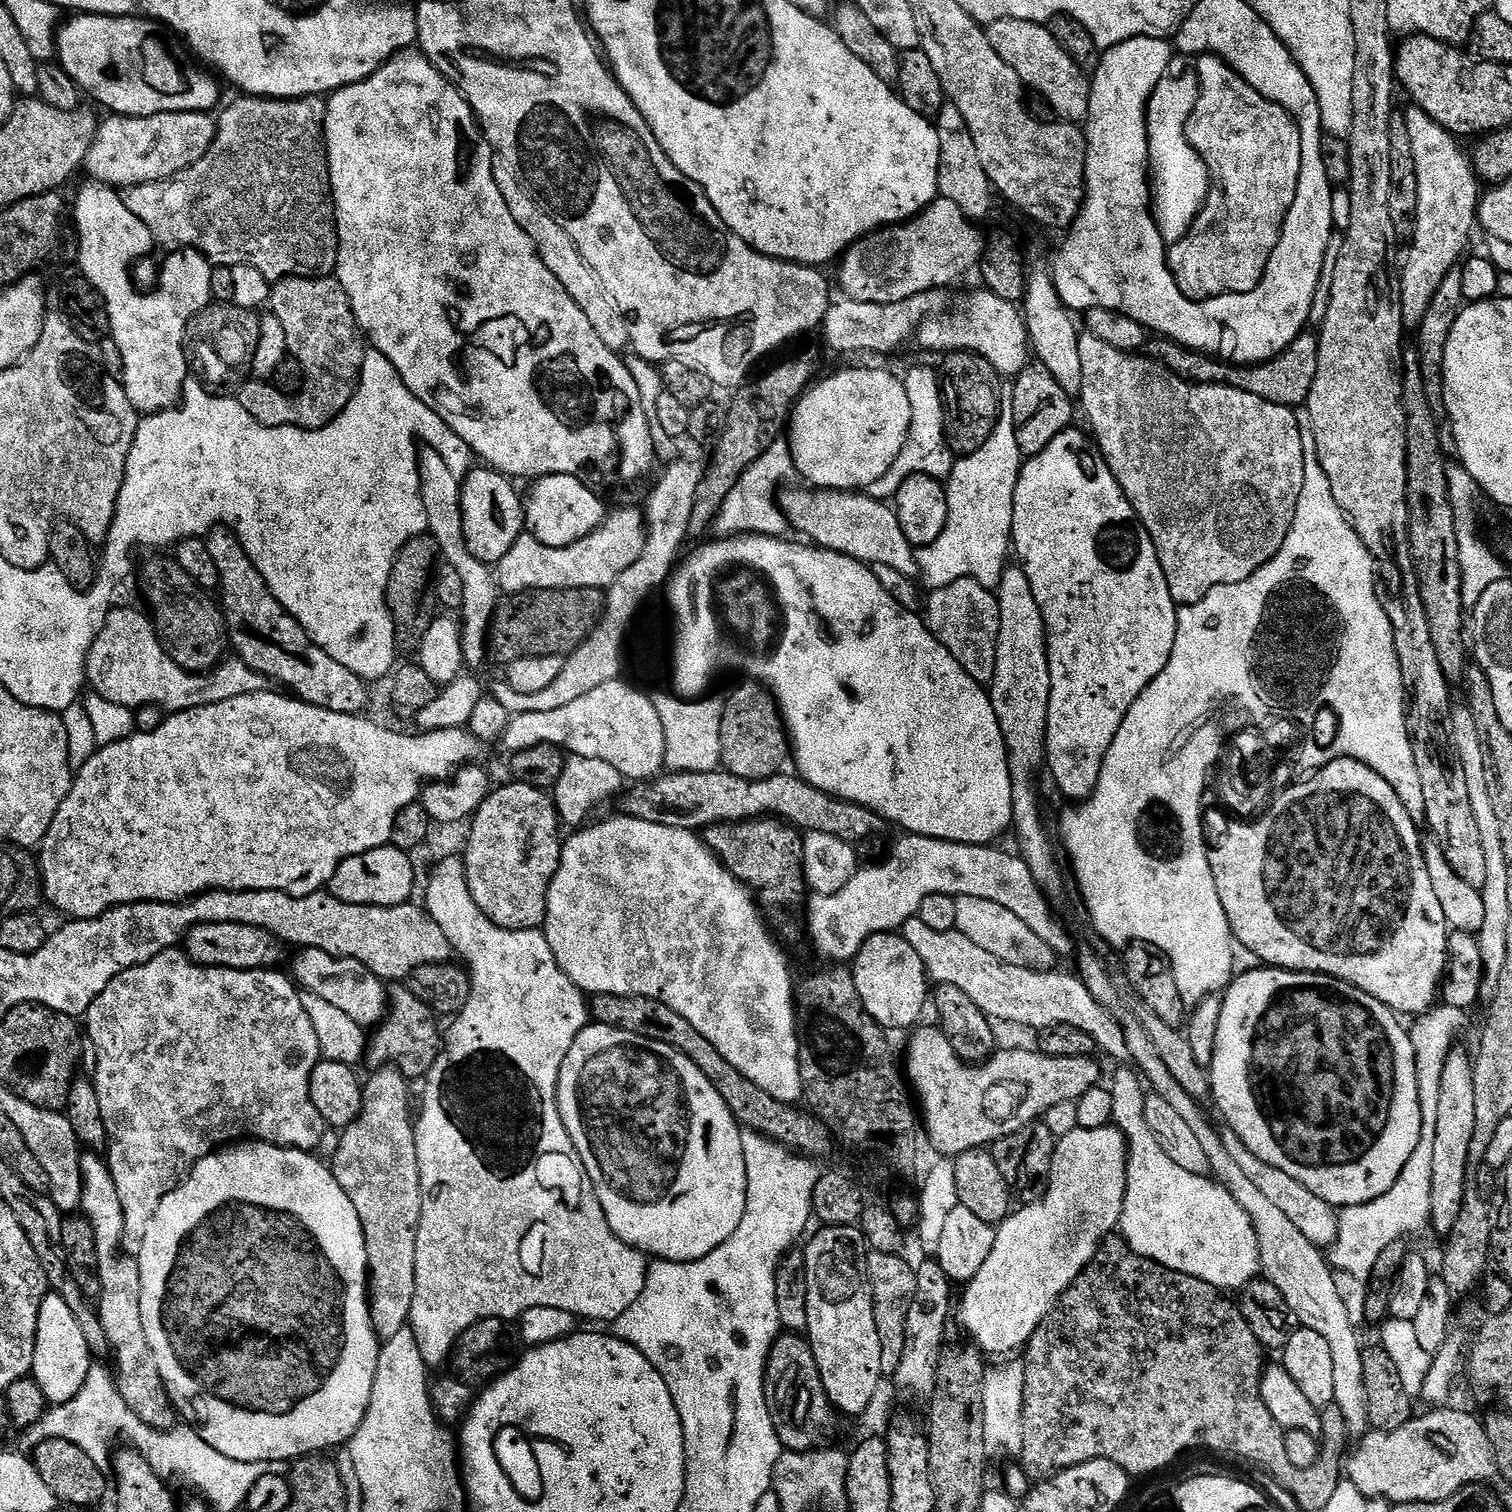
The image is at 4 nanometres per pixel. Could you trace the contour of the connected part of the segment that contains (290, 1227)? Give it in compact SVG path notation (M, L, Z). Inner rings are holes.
M236 1142L213 1152L198 1161L192 1173L162 1198L154 1218L150 1218L150 1226L146 1226L146 1238L138 1259L142 1278L142 1330L146 1330L146 1342L150 1342L150 1350L154 1350L154 1362L158 1362L172 1407L185 1425L195 1428L205 1442L214 1446L214 1450L238 1462L292 1462L328 1450L324 1448L339 1449L347 1445L370 1406L382 1342L371 1322L369 1271L362 1222L354 1203L335 1181L331 1167L324 1160L297 1148L259 1142Z

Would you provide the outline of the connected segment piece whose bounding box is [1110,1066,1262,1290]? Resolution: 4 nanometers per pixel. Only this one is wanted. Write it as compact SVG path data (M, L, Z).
M1131 1067L1117 1068L1110 1082L1112 1119L1128 1145L1128 1181L1119 1235L1138 1254L1170 1270L1190 1274L1221 1290L1247 1288L1262 1271L1258 1238L1246 1210L1211 1175L1190 1174L1190 1170L1182 1170L1182 1166L1174 1166L1166 1158L1144 1121L1146 1092L1141 1077Z

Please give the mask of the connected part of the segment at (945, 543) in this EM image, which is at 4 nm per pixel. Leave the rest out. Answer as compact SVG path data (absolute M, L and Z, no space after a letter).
M912 368L908 373L903 373L902 379L906 386L906 398L910 398L910 430L906 446L902 446L902 454L896 459L894 466L890 466L890 470L882 474L878 482L866 489L867 495L875 498L895 497L900 484L915 475L933 476L941 482L946 481L946 530L942 530L942 534L938 534L938 538L930 546L917 551L919 579L922 584L924 580L923 587L928 587L928 590L950 586L950 582L959 580L973 580L995 590L1000 585L1000 575L1010 560L1014 490L1018 486L1022 467L1016 437L1018 422L1014 418L1014 410L1011 406L1001 407L1000 418L990 438L986 438L985 444L978 446L978 450L974 450L969 456L959 457L952 468L954 453L948 447L944 433L946 413L937 369Z

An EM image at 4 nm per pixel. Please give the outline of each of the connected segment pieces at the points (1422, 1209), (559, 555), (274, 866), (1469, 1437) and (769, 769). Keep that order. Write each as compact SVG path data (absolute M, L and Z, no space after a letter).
M1449 1004L1435 1005L1431 1011L1417 1017L1410 1028L1416 1073L1418 1074L1418 1102L1422 1106L1422 1138L1418 1150L1410 1154L1410 1162L1402 1170L1398 1182L1377 1200L1343 1209L1339 1213L1336 1242L1330 1249L1330 1264L1337 1272L1363 1277L1374 1270L1378 1254L1386 1250L1396 1240L1411 1237L1411 1232L1420 1232L1429 1227L1430 1177L1432 1156L1434 1155L1434 1126L1438 1123L1438 1086L1442 1083L1442 1068L1446 1066L1449 1050L1454 1047L1452 1040L1456 1032L1464 1031L1470 1024L1469 1013L1460 1007Z
M636 508L605 515L604 520L586 538L565 548L551 548L531 534L521 534L494 565L494 575L499 591L504 594L554 590L555 588L599 588L606 590L634 562L646 546L648 530L646 516Z
M269 690L267 692L255 692L254 694L242 694L238 698L230 698L226 702L218 702L210 706L202 706L194 710L171 713L160 723L153 732L137 731L135 734L126 737L125 740L114 742L112 745L98 747L96 753L89 758L84 766L75 773L72 781L72 788L66 794L66 798L61 802L58 814L54 814L54 822L50 822L50 830L45 834L44 840L38 846L38 863L40 865L40 887L45 901L48 900L60 912L65 912L68 918L77 920L94 920L104 912L109 912L117 904L179 904L183 901L193 899L201 892L217 892L226 890L227 892L261 892L262 890L274 890L275 892L285 892L291 896L309 896L315 892L327 889L329 882L334 878L334 870L346 858L354 858L358 854L366 854L375 848L383 848L392 839L394 830L394 818L406 810L406 806L417 803L421 799L422 793L429 782L446 780L451 777L457 768L469 763L479 761L482 745L478 738L474 738L472 733L464 728L451 728L450 730L438 730L437 732L426 732L407 736L404 732L395 732L392 728L383 728L380 724L375 724L372 720L367 720L367 715L338 714L334 710L322 710L318 706L308 704L304 700L298 700L288 694L281 694L279 691Z
M1433 1407L1425 1416L1417 1415L1393 1432L1365 1432L1358 1440L1360 1448L1353 1447L1347 1457L1347 1480L1358 1486L1360 1493L1369 1500L1386 1500L1393 1505L1438 1502L1461 1492L1463 1488L1469 1488L1471 1484L1487 1485L1492 1482L1488 1480L1495 1481L1498 1473L1494 1450L1490 1450L1490 1438L1486 1438L1483 1419L1479 1415L1471 1416L1468 1412L1459 1412L1452 1407Z
M744 682L732 697L724 700L720 741L723 771L738 778L765 780L779 776L785 771L784 763L790 760L790 741L780 708L771 692L759 682Z

